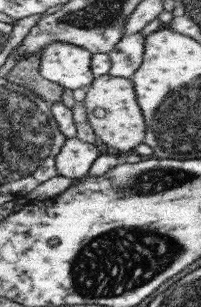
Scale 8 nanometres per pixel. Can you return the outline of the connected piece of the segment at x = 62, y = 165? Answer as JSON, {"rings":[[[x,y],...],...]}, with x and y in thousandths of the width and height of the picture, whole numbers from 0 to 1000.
{"rings":[[[373,443],[333,456],[318,485],[284,508],[284,554],[303,573],[403,586],[448,567],[488,511],[483,476]]]}

